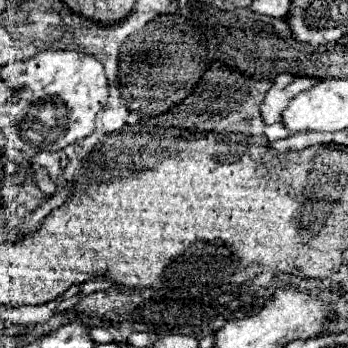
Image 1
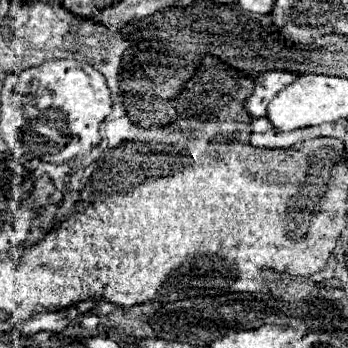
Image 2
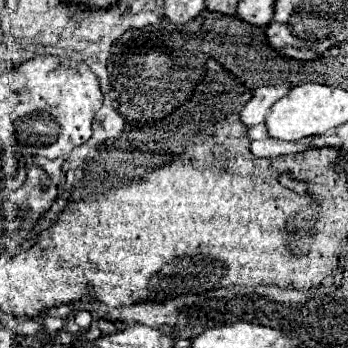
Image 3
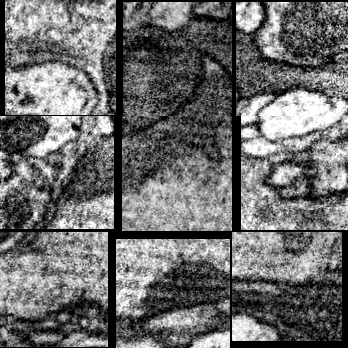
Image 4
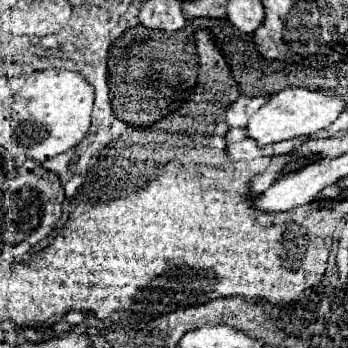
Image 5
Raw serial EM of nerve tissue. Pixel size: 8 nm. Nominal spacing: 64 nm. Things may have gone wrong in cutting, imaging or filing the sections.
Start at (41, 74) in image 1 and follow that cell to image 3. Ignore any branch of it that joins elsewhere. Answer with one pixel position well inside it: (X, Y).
(48, 104)

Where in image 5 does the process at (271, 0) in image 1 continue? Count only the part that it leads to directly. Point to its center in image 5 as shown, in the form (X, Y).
(246, 13)

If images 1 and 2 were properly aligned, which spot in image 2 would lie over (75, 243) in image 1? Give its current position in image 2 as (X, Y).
(81, 251)

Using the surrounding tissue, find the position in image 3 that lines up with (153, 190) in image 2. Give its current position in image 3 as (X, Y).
(147, 182)

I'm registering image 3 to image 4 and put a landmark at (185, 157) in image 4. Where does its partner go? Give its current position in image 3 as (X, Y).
(186, 157)

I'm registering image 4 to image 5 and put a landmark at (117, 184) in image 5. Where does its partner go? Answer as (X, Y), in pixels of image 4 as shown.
(107, 182)

